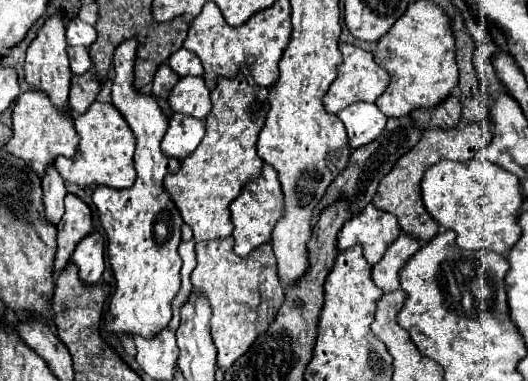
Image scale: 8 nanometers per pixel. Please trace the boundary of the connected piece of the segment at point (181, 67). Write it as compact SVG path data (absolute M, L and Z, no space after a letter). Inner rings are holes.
M185 48L177 50L175 54L171 54L169 66L171 66L173 72L179 74L179 76L189 76L189 74L193 74L193 76L203 76L203 66L201 66L199 58L197 58L195 54L191 54L189 50L185 50Z

